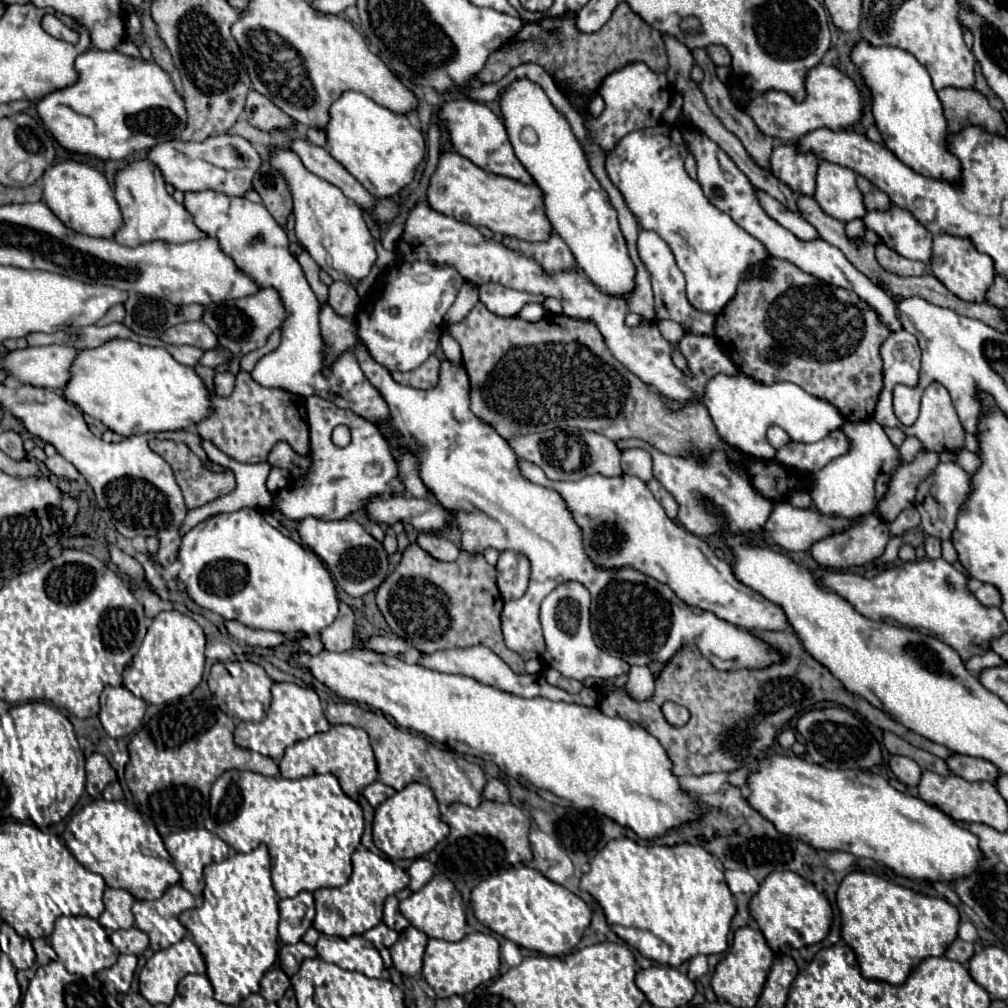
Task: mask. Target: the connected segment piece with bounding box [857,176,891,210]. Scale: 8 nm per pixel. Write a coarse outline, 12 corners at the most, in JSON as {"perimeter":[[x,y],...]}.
{"perimeter":[[857,176],[865,208],[887,210],[891,204],[883,190]]}

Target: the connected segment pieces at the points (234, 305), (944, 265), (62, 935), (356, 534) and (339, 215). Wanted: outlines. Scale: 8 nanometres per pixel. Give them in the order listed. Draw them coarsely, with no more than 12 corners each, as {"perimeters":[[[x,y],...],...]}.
{"perimeters":[[[273,288],[205,306],[219,344],[243,358],[285,320]],[[933,238],[931,272],[967,302],[987,302],[991,256],[969,238]],[[59,916],[49,942],[71,974],[95,974],[119,952],[98,920]],[[355,520],[297,524],[349,596],[387,576],[387,552]],[[271,150],[289,182],[295,234],[333,280],[357,284],[377,258],[359,204]]]}

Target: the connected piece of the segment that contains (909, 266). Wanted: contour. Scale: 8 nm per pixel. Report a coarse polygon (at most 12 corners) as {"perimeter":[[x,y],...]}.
{"perimeter":[[881,242],[875,258],[887,272],[921,276],[923,262],[907,260]]}

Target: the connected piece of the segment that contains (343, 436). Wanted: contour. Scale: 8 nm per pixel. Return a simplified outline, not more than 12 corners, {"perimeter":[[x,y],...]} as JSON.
{"perimeter":[[337,426],[331,440],[335,446],[347,446],[351,432],[347,426]]}

